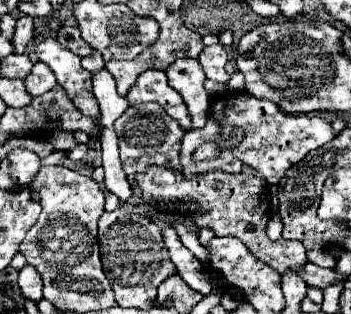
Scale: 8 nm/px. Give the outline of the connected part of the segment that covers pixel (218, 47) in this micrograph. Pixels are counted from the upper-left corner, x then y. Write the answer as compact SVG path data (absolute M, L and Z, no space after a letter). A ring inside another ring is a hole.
M214 44L214 46L204 46L204 50L200 52L200 64L206 72L206 78L228 84L230 74L224 70L224 64L228 62L228 54L224 50L222 44Z

